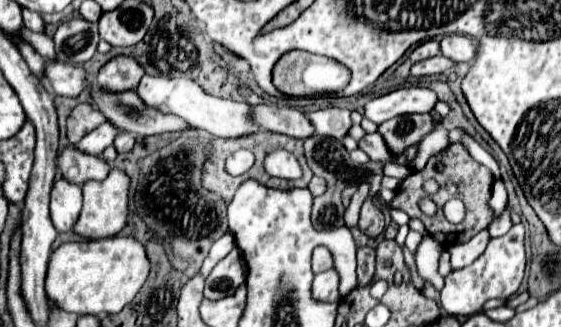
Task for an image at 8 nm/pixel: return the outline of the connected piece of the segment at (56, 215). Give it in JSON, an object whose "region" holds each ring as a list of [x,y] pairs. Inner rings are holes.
{"region":[[[58,178],[52,190],[52,198],[50,198],[50,218],[54,222],[54,228],[60,234],[72,230],[72,226],[78,220],[80,206],[82,206],[80,186],[70,184],[64,178]]]}

